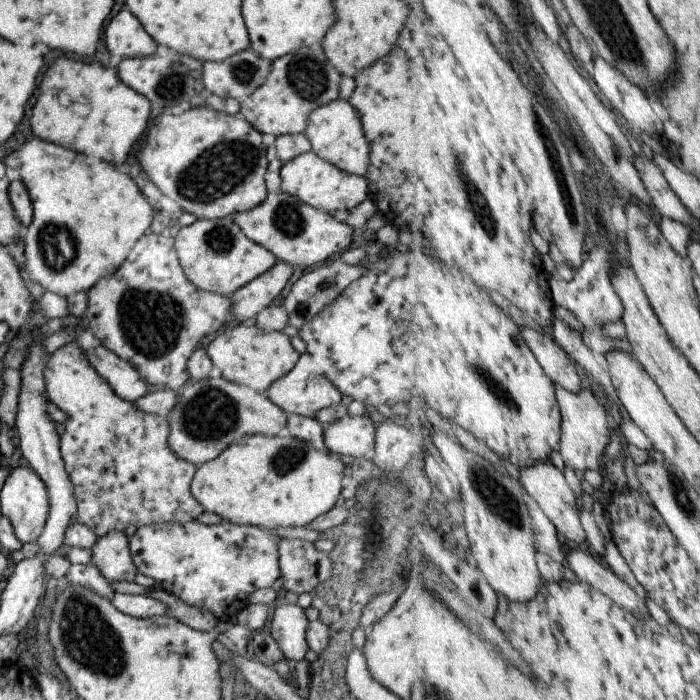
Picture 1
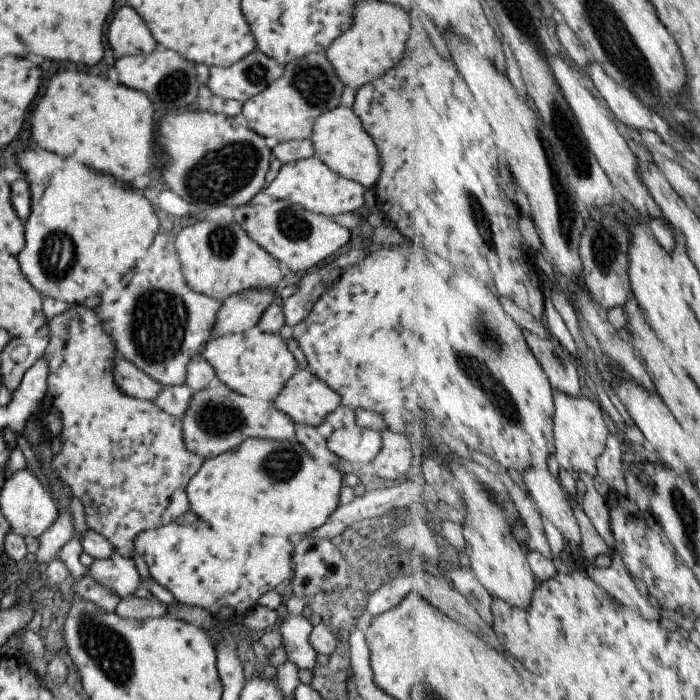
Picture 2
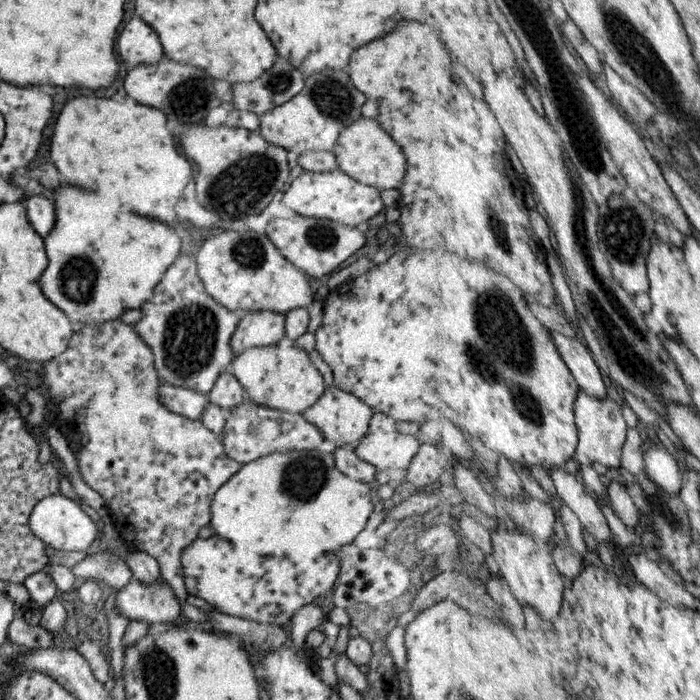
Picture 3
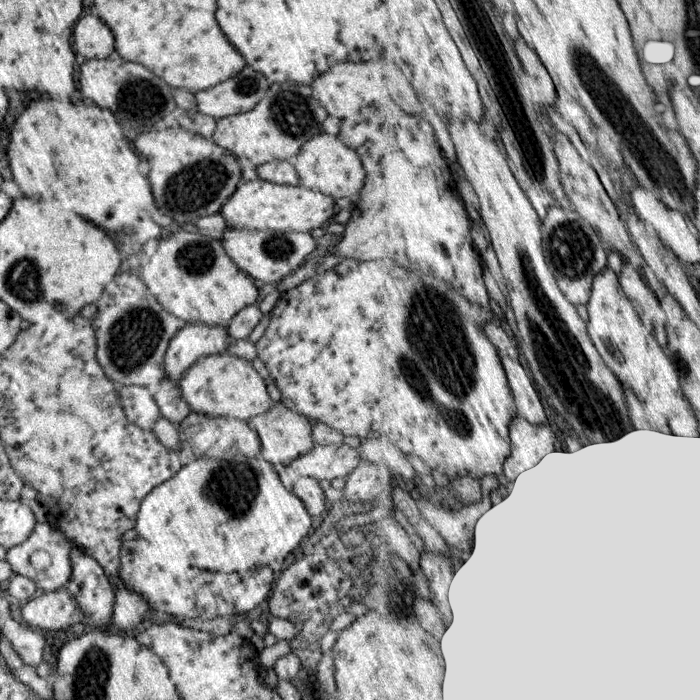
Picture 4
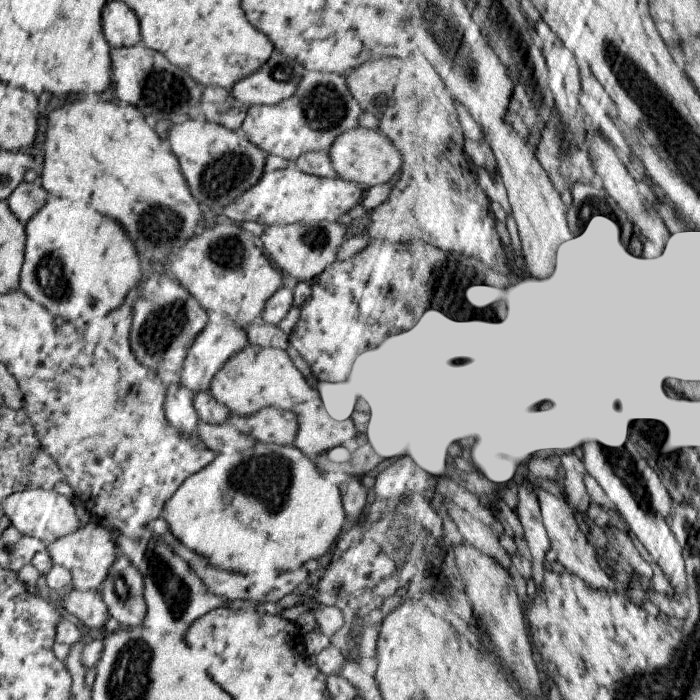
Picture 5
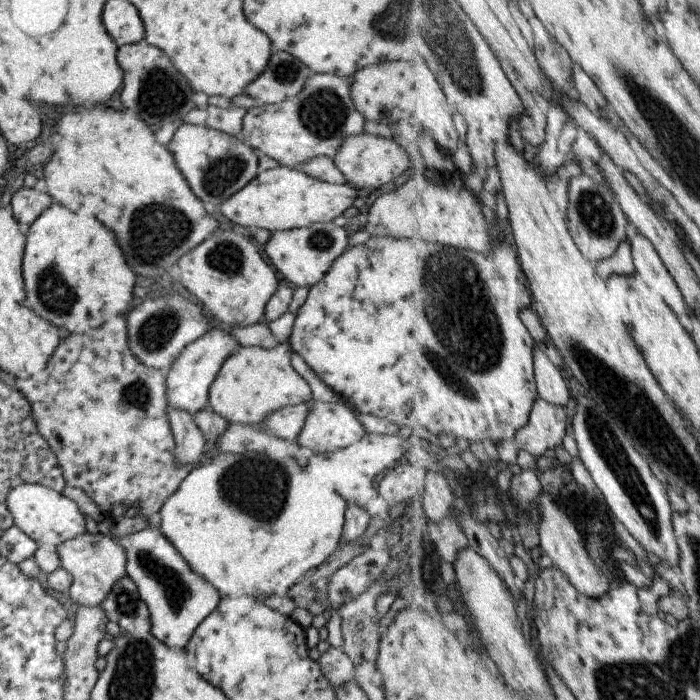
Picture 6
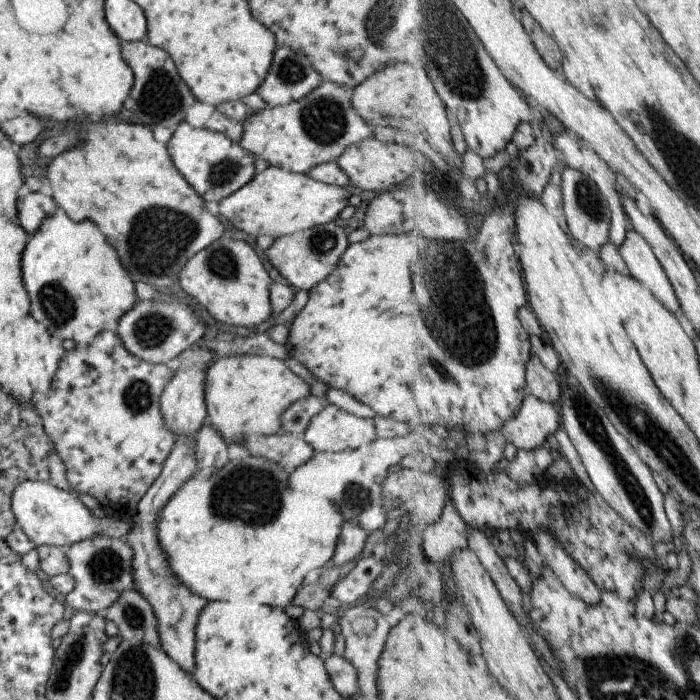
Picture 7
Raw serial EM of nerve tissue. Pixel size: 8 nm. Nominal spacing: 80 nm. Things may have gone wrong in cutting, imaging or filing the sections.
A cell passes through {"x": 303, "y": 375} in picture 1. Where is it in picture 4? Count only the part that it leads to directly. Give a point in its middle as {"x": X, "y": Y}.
{"x": 284, "y": 435}

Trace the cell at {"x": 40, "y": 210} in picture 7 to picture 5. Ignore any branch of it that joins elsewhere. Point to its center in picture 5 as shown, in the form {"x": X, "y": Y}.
{"x": 27, "y": 198}

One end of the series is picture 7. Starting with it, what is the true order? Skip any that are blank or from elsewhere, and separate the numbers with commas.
7, 6, 5, 4, 3, 2, 1

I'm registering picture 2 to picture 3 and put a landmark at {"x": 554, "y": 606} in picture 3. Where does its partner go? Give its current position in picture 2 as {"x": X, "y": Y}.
{"x": 520, "y": 607}

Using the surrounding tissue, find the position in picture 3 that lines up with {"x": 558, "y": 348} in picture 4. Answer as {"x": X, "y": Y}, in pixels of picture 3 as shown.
{"x": 615, "y": 326}

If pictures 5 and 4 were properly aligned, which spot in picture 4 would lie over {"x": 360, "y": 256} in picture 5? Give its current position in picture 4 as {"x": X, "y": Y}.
{"x": 329, "y": 270}

